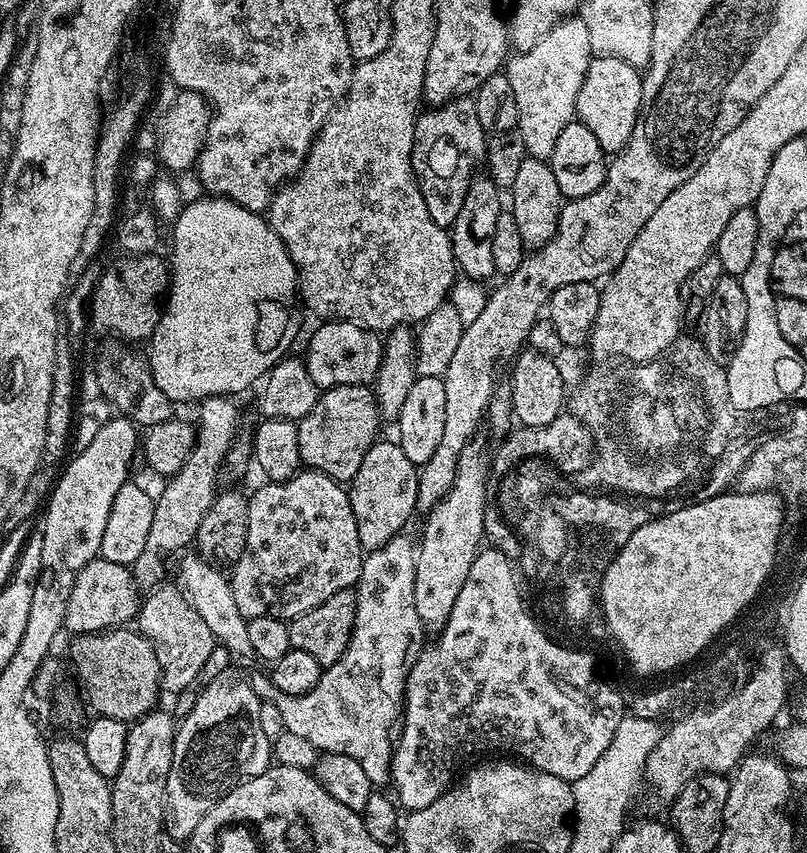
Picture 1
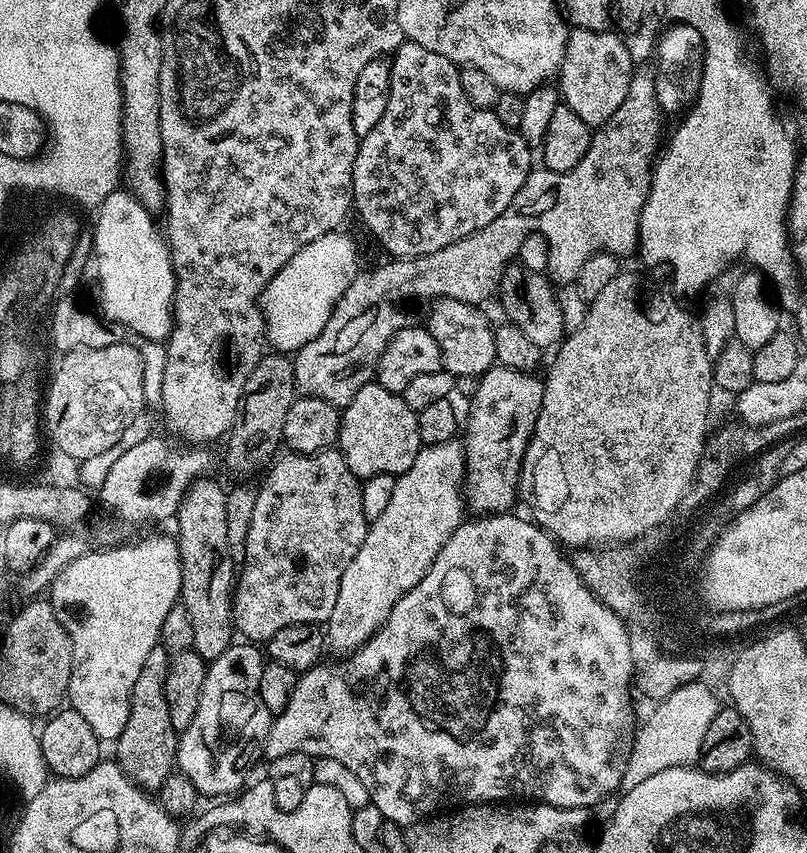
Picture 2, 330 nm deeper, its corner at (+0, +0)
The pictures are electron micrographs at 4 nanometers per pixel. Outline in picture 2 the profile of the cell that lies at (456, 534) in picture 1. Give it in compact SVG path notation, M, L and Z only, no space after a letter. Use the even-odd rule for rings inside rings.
M493 366L488 372L485 372L483 376L479 377L475 381L476 393L472 396L472 405L468 408L468 420L466 416L466 423L462 428L462 443L464 446L464 482L462 485L462 491L466 497L466 504L469 509L472 508L473 513L476 514L504 514L509 511L508 508L512 503L517 503L518 489L520 486L520 467L524 461L524 455L526 454L526 446L530 442L532 437L532 431L536 425L536 419L538 414L542 410L542 398L544 397L544 381L538 375L532 372L523 372L522 370L514 370L513 368L501 368L499 366Z

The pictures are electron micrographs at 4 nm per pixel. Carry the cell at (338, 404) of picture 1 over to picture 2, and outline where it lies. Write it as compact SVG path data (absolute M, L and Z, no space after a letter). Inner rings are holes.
M379 382L362 386L340 414L338 450L344 455L346 466L357 478L378 474L397 477L410 470L421 450L418 434L418 412L411 409L403 395L383 388Z

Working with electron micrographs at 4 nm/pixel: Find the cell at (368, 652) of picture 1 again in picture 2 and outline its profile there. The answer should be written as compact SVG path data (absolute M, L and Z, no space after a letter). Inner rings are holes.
M459 439L447 440L444 444L425 444L421 447L418 458L414 458L414 462L410 466L410 470L406 470L402 475L396 477L396 485L394 486L394 495L390 497L390 502L386 506L386 510L382 510L382 514L378 514L378 518L371 521L368 525L368 533L362 542L362 547L358 550L358 554L354 554L354 559L350 561L350 566L346 566L346 574L342 574L342 586L338 586L338 602L334 602L334 614L330 614L330 618L326 622L326 644L329 649L332 648L336 654L347 654L355 652L363 644L375 634L379 628L386 622L386 618L390 614L390 610L394 610L394 606L400 599L410 590L414 590L414 586L418 586L418 582L422 582L422 578L430 570L430 566L434 562L434 558L438 558L438 554L442 550L442 546L446 546L448 539L454 534L454 530L458 530L458 526L466 516L466 497L462 491L464 482L464 446Z

